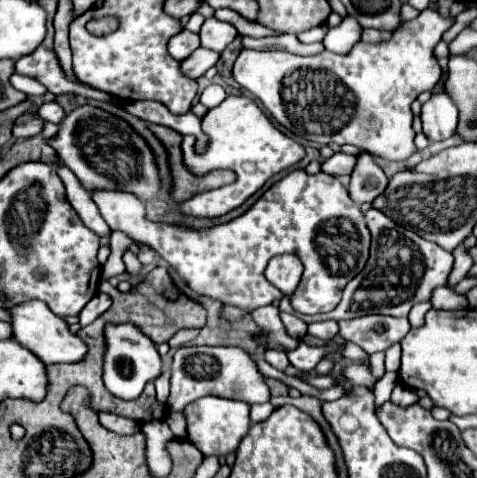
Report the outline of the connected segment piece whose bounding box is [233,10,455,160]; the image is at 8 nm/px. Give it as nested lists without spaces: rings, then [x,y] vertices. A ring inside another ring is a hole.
[[[423,10],[415,20],[401,24],[387,42],[357,42],[345,56],[327,50],[315,56],[297,56],[279,50],[243,50],[235,60],[233,74],[235,80],[253,96],[257,96],[263,102],[263,106],[273,114],[273,118],[281,126],[291,130],[295,136],[323,146],[355,144],[387,160],[407,160],[417,150],[413,144],[415,132],[411,128],[411,102],[421,92],[433,90],[433,86],[439,82],[441,68],[437,64],[433,50],[441,40],[443,32],[453,24],[453,20],[455,18],[439,16],[437,10]]]

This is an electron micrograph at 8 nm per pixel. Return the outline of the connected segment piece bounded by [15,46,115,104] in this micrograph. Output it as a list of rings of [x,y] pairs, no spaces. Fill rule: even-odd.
[[[39,46],[35,52],[19,58],[15,62],[15,68],[23,76],[37,78],[41,84],[47,86],[47,90],[53,96],[61,96],[61,94],[75,94],[77,96],[79,94],[79,96],[85,96],[89,100],[99,100],[99,102],[115,104],[115,98],[111,98],[111,96],[107,96],[107,94],[103,94],[99,90],[87,88],[87,86],[67,78],[67,74],[59,66],[57,54],[51,48],[47,48],[47,46]]]

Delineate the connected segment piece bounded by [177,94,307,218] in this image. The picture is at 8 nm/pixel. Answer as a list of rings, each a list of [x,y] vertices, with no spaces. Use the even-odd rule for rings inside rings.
[[[233,94],[227,96],[219,106],[211,108],[203,116],[201,130],[211,138],[207,152],[195,154],[193,150],[195,138],[185,136],[181,142],[185,168],[191,170],[191,174],[195,174],[197,178],[213,170],[233,170],[237,180],[233,184],[227,184],[215,190],[199,192],[195,194],[195,198],[189,198],[177,206],[181,214],[193,216],[193,218],[217,218],[217,216],[229,214],[231,210],[239,208],[247,198],[251,198],[257,190],[261,190],[271,176],[295,166],[307,154],[299,142],[295,142],[293,138],[277,130],[271,124],[271,120],[263,114],[263,110],[255,104],[255,100],[247,96],[233,96]]]

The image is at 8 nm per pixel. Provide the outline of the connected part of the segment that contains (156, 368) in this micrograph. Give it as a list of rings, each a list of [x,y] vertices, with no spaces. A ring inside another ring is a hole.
[[[131,324],[107,326],[107,354],[105,354],[105,372],[103,382],[111,394],[123,400],[135,400],[141,396],[145,384],[159,378],[163,372],[161,356],[155,344],[143,336],[141,330],[135,330]]]

